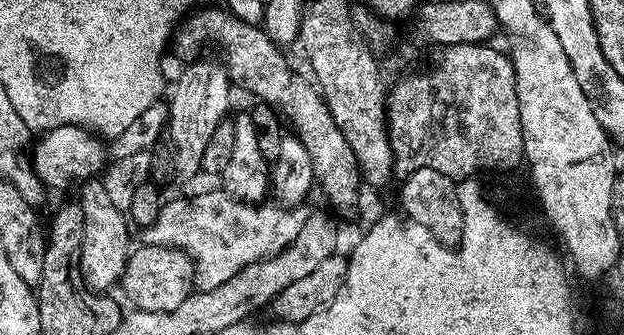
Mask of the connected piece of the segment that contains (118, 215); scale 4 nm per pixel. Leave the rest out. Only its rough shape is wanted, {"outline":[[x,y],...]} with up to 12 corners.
{"outline":[[104,179],[80,185],[81,278],[110,291],[129,261],[130,221]]}

